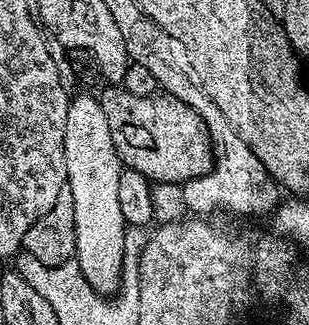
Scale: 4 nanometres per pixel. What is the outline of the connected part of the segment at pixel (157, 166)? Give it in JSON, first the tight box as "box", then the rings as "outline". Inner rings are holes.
{"box":[99,86,215,185],"outline":[[[105,86],[101,90],[99,99],[111,130],[111,142],[115,142],[124,167],[139,170],[150,182],[177,185],[213,170],[215,145],[209,127],[187,102],[168,94],[139,98],[139,94],[131,94],[123,86]]]}

